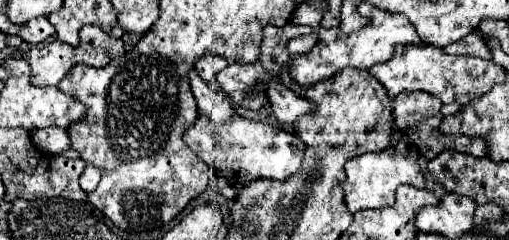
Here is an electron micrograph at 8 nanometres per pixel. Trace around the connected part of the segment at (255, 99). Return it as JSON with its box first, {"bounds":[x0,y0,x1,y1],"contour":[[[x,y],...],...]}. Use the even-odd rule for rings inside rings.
{"bounds":[219,22,313,110],"contour":[[[291,22],[283,28],[275,28],[275,26],[265,26],[263,30],[263,42],[261,42],[261,56],[257,62],[253,64],[229,64],[225,70],[219,72],[219,84],[221,90],[231,98],[231,102],[239,108],[245,110],[261,110],[269,98],[265,96],[265,86],[269,86],[269,82],[281,74],[285,70],[285,66],[289,66],[289,52],[287,52],[287,42],[289,38],[297,38],[303,34],[311,34],[313,30],[309,26],[293,26]]]}

